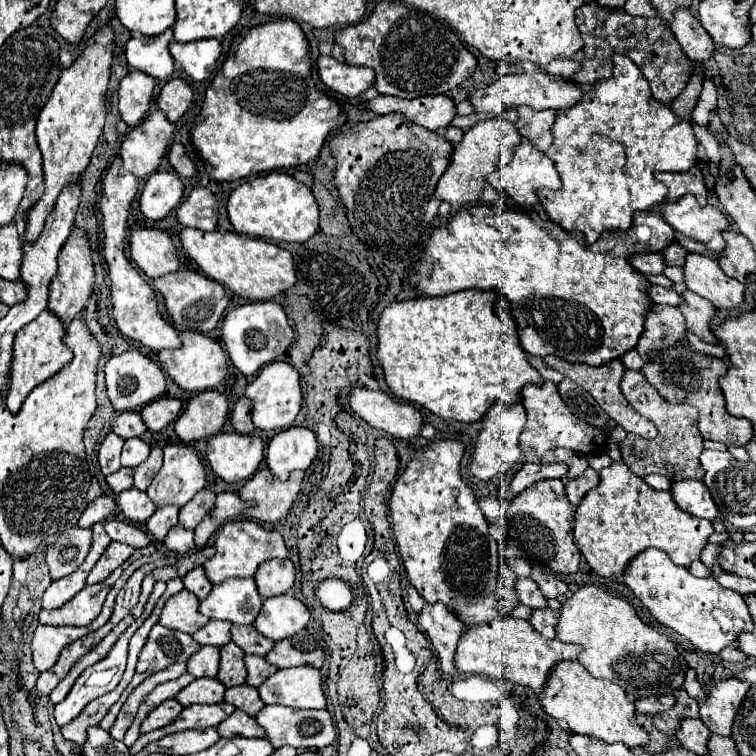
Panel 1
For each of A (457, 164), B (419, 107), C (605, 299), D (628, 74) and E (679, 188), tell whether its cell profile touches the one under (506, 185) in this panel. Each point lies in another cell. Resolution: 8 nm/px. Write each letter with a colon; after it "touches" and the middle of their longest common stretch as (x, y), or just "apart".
A: touches (490, 183)
B: apart
C: touches (524, 208)
D: touches (558, 176)
E: apart

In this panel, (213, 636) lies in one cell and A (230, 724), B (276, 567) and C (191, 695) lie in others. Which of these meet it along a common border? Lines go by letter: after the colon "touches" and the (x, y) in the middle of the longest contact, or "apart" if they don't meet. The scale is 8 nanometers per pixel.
A: apart
B: apart
C: apart

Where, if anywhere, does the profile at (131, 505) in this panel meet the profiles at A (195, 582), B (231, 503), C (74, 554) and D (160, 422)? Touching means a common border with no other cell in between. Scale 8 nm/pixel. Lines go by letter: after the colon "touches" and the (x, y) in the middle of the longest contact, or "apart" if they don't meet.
A: apart
B: apart
C: apart
D: apart

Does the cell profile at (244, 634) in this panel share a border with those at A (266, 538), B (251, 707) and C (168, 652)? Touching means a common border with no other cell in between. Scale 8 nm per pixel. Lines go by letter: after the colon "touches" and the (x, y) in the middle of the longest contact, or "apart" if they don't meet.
A: apart
B: apart
C: apart

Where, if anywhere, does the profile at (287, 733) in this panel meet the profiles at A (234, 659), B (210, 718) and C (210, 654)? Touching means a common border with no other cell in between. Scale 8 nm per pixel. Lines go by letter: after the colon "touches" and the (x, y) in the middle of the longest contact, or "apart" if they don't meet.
A: apart
B: apart
C: apart

